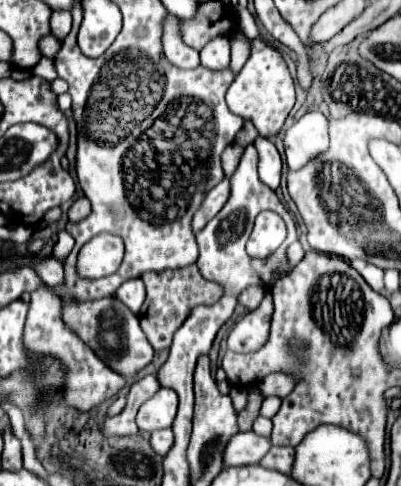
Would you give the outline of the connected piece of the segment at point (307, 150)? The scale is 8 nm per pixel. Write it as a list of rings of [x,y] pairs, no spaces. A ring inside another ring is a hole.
[[[321,111],[305,113],[297,119],[283,137],[289,169],[299,169],[317,153],[327,149],[327,117]]]

